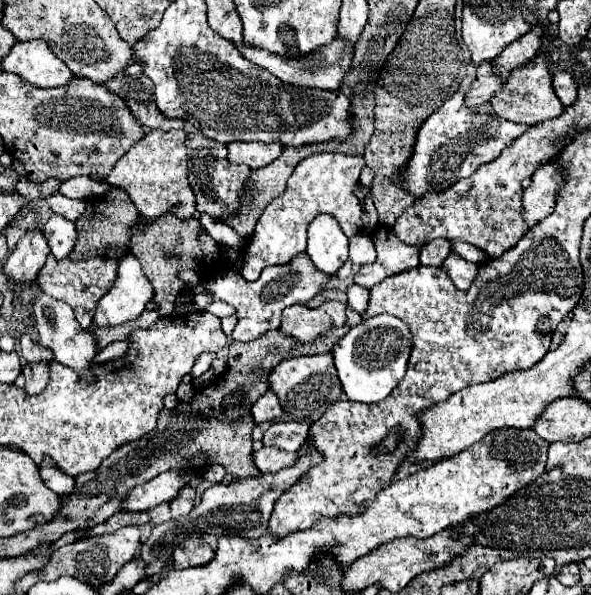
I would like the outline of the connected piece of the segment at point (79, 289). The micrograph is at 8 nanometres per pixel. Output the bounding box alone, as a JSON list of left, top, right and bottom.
[37,255,119,329]

